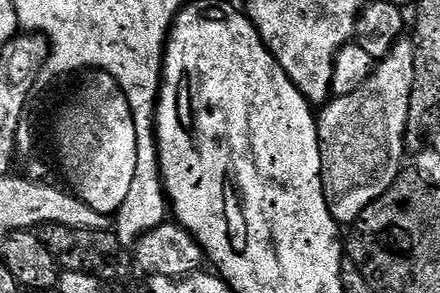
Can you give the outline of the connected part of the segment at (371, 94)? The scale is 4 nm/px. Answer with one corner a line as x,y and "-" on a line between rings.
411,39
397,40
358,90
329,99
319,113
320,177
326,206
337,225
355,224
362,210
382,198
382,194
386,194
400,176
400,163
406,155
407,116
410,114
410,94
415,78
413,59

